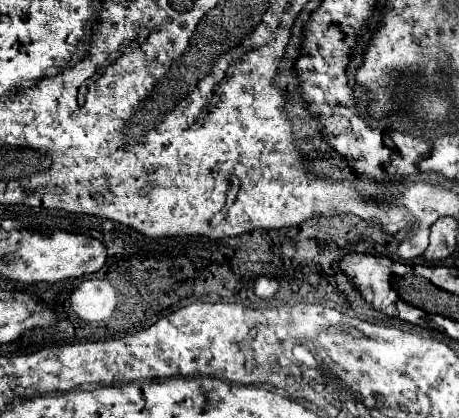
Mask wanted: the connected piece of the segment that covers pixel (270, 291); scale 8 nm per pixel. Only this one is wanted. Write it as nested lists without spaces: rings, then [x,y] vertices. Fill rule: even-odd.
[[[259,277],[259,279],[255,281],[255,293],[257,293],[261,299],[273,297],[277,289],[279,289],[279,283],[277,283],[275,279],[269,279],[269,277]]]

